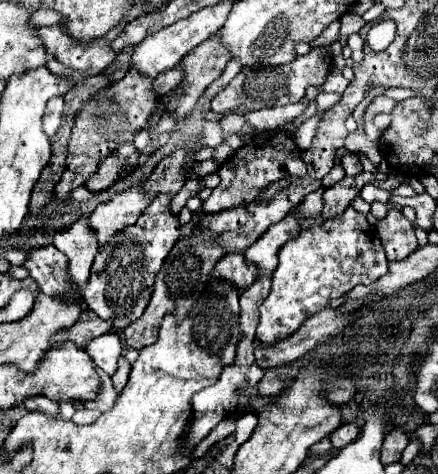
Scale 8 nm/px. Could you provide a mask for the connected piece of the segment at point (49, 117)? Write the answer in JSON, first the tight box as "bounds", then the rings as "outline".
{"bounds":[44,96,64,136],"outline":[[[58,96],[58,98],[52,98],[46,106],[46,112],[44,112],[44,132],[46,136],[54,136],[56,130],[60,128],[60,120],[62,120],[62,106],[64,106],[64,100]]]}

